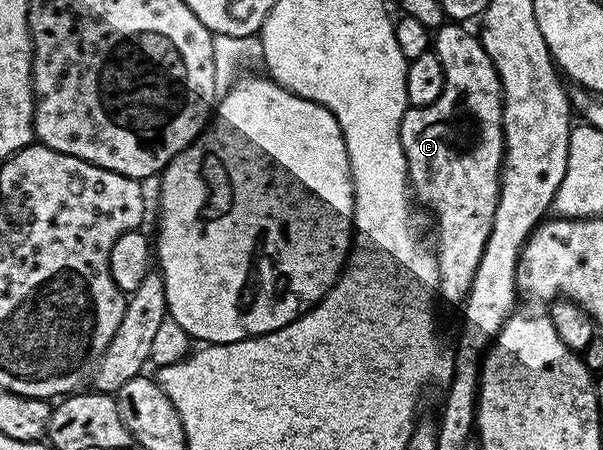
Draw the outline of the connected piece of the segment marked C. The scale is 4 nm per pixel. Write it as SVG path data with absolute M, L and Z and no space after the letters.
M445 22L435 29L434 51L438 62L442 62L444 89L438 102L430 102L430 106L425 108L409 107L400 127L400 141L406 154L408 183L413 197L421 205L424 203L436 219L434 251L440 275L438 296L443 303L445 300L448 304L456 305L468 297L478 262L490 238L490 230L494 226L494 210L498 208L500 197L500 168L504 164L504 95L500 89L500 79L479 35L475 31L467 32L464 28L467 27L460 22Z

